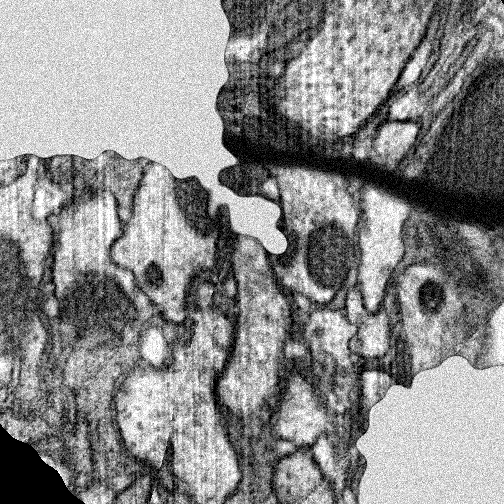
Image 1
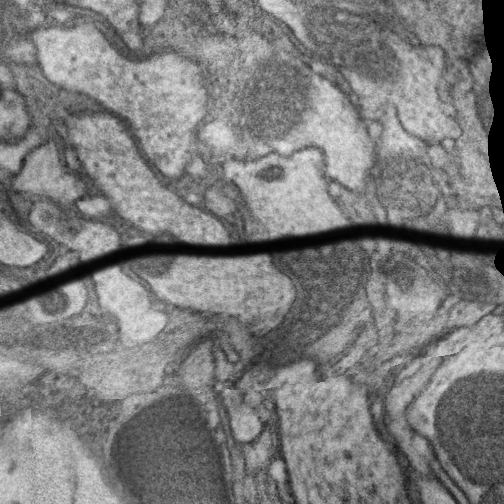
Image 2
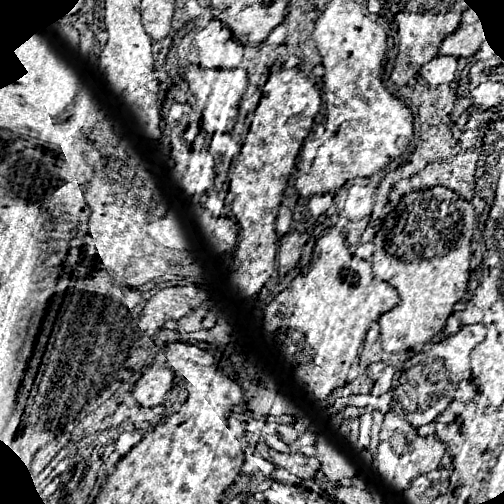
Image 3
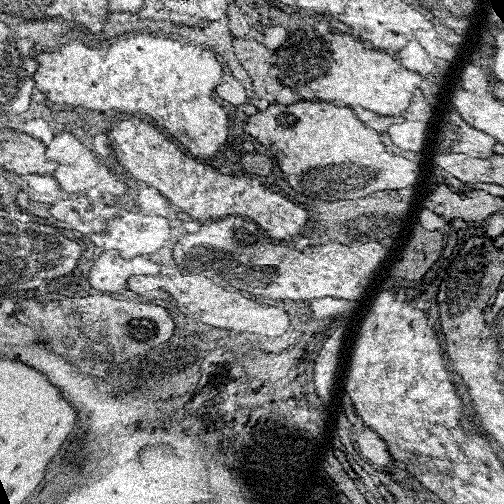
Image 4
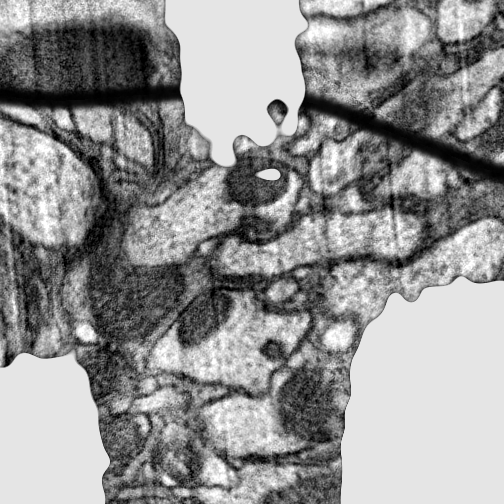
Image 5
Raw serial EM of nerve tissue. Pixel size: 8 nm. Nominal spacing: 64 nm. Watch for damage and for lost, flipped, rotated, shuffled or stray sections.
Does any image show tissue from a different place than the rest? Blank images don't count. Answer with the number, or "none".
none

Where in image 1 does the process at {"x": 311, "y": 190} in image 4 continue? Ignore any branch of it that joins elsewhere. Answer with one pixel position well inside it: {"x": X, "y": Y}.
{"x": 173, "y": 231}

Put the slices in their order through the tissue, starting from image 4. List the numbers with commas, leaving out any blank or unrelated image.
4, 5, 1, 2, 3

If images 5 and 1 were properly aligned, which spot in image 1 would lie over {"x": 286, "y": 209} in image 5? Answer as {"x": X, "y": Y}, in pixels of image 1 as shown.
{"x": 297, "y": 282}

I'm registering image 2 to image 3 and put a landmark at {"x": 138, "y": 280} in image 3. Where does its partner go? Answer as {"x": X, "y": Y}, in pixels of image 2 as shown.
{"x": 157, "y": 382}

